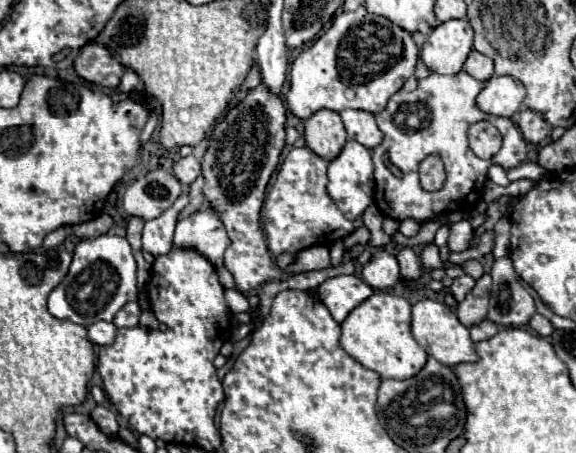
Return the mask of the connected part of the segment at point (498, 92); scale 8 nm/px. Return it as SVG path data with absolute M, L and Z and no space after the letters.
M504 75L488 79L476 103L484 113L498 117L514 117L522 107L522 99L524 99L524 85Z

